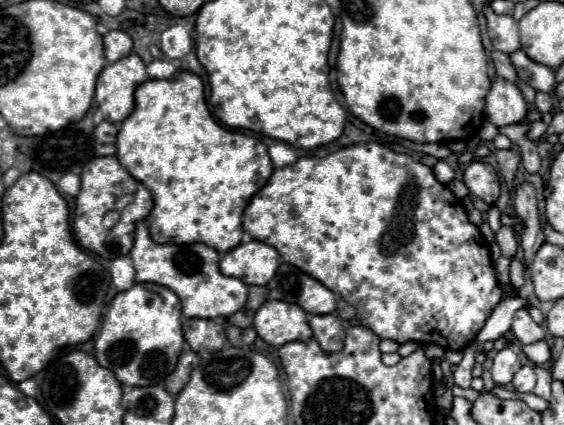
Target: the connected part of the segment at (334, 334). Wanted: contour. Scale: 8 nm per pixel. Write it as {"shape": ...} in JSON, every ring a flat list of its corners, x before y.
{"shape":[[310,315,308,325,314,333,314,339,328,353,340,351,344,343,344,325,336,315]]}

